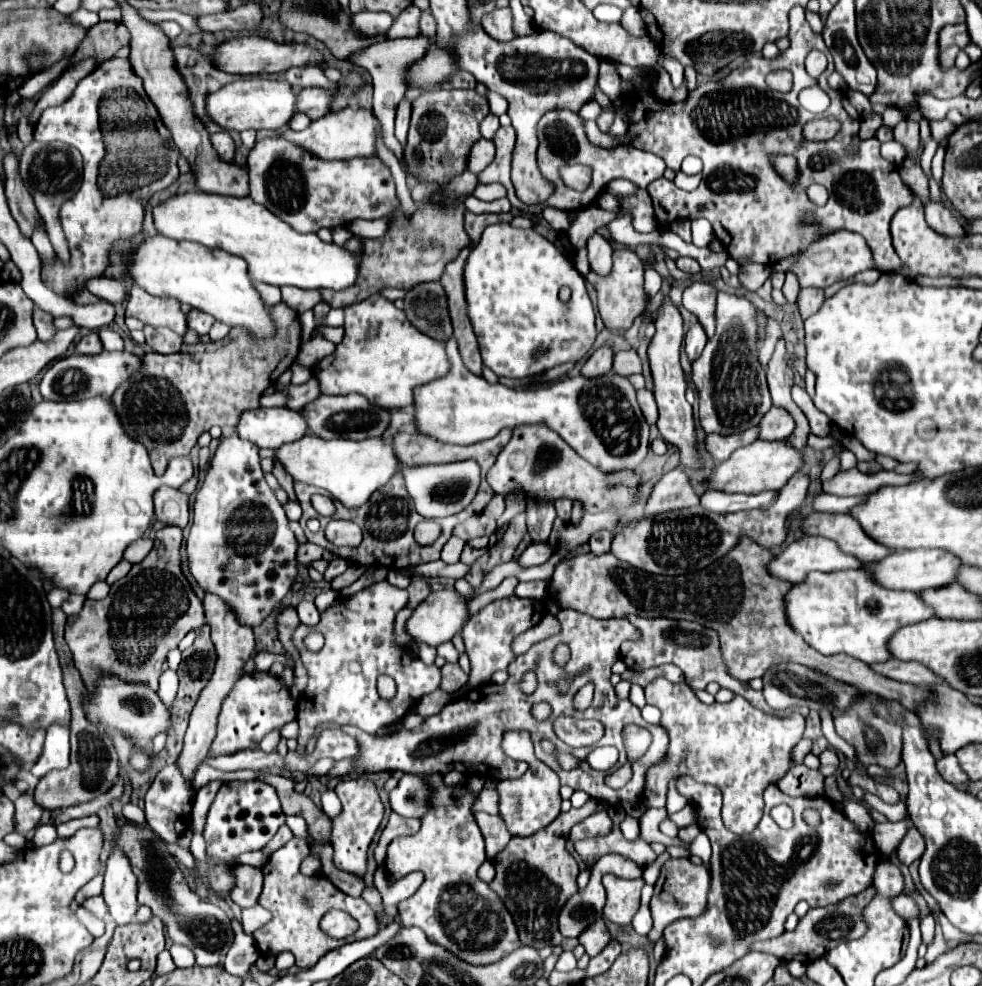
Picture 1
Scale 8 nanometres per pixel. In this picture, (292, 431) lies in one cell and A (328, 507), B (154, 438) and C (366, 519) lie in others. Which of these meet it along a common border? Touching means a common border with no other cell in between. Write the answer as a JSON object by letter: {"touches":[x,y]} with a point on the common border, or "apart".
{"A":"apart","B":{"touches":[243,412]},"C":"apart"}

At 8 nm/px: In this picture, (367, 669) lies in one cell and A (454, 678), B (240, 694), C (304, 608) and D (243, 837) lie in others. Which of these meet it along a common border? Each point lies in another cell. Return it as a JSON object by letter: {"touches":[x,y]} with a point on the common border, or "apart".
{"A":{"touches":[440,678]},"B":{"touches":[296,709]},"C":{"touches":[312,626]},"D":"apart"}

